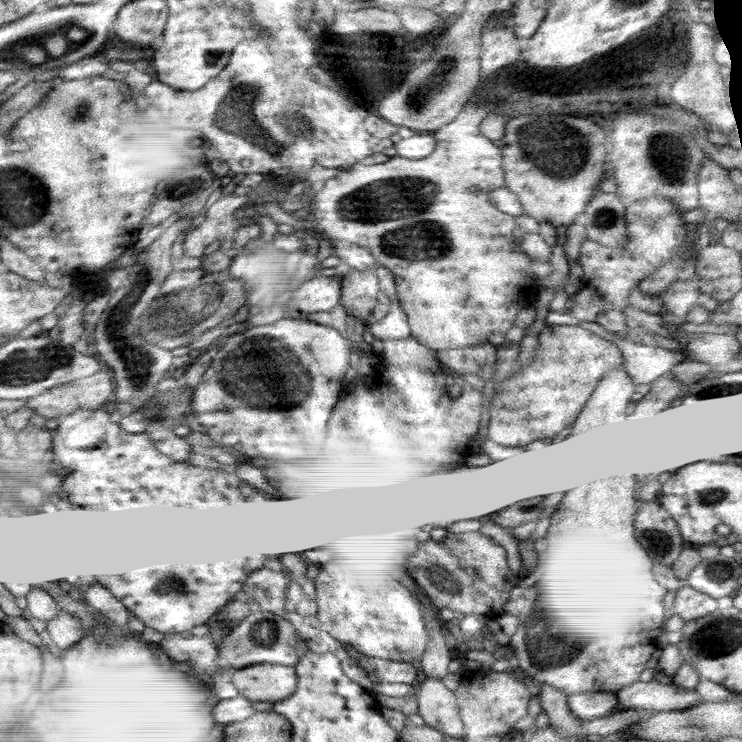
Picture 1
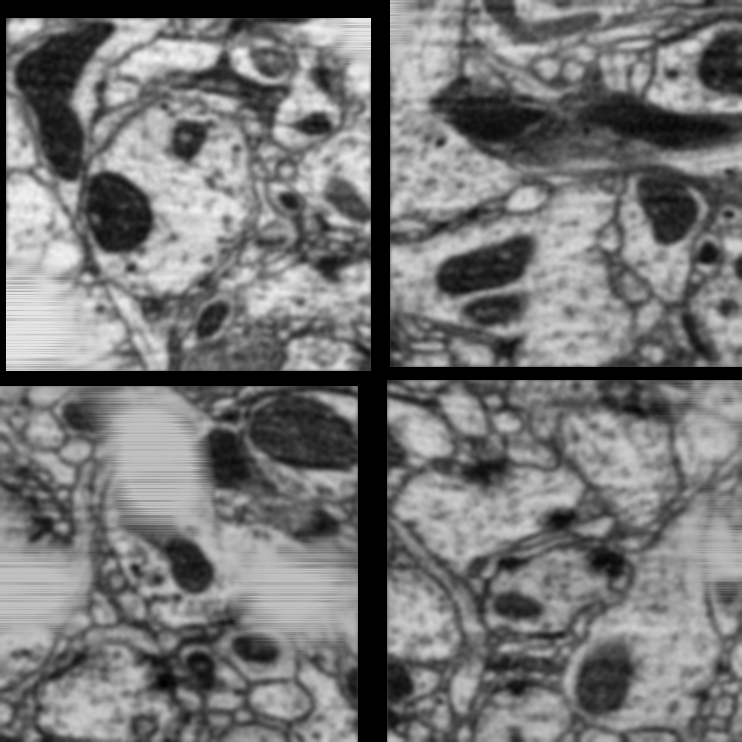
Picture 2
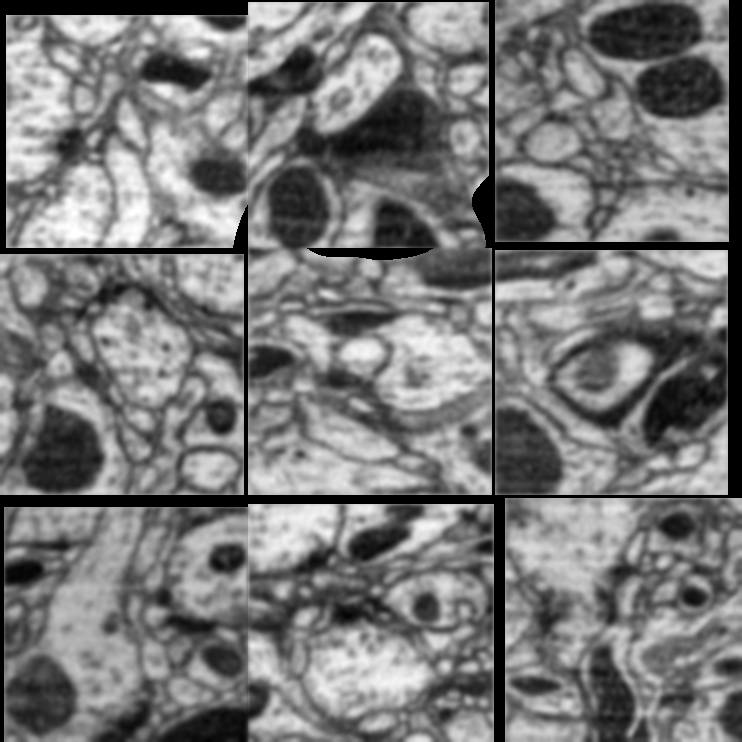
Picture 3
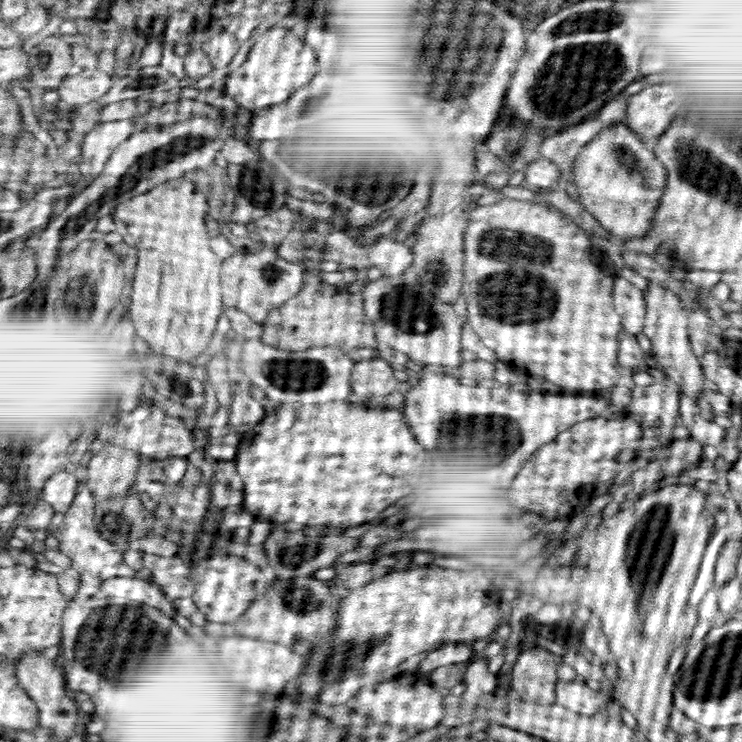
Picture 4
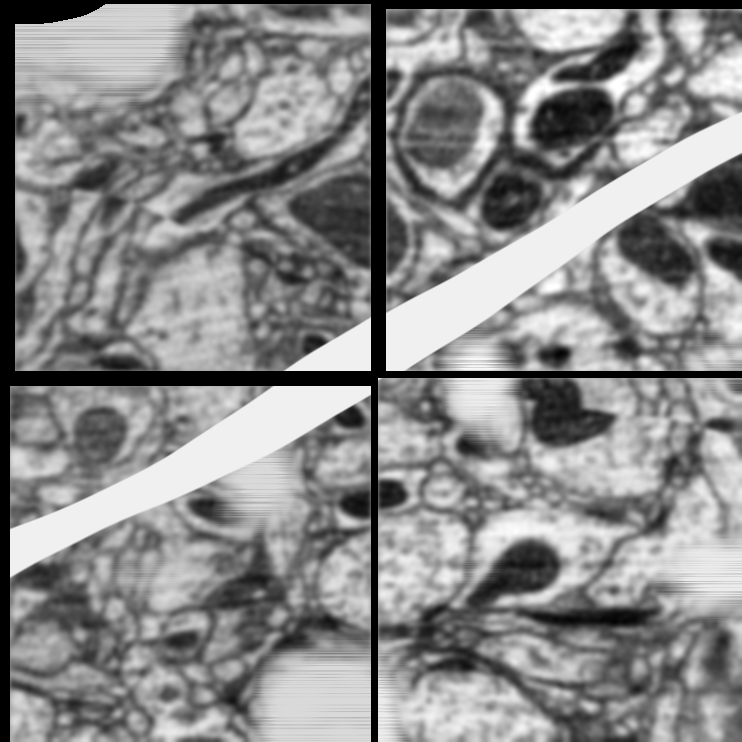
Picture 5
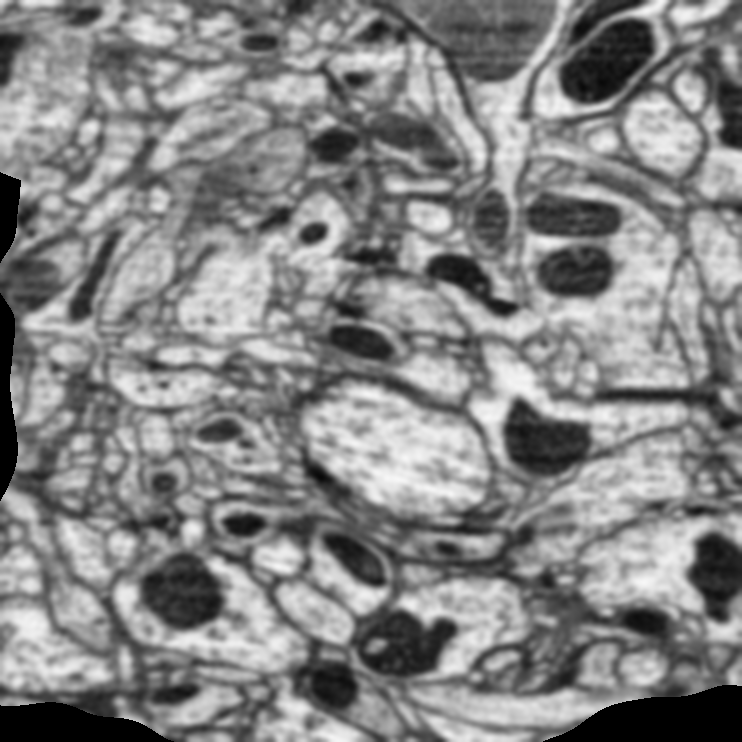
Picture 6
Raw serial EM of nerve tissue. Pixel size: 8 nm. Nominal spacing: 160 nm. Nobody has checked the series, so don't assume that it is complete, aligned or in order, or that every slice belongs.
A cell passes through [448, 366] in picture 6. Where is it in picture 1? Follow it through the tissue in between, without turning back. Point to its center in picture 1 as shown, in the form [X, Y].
[323, 294]

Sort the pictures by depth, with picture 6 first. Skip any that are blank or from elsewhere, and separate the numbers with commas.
6, 4, 5, 3, 1, 2

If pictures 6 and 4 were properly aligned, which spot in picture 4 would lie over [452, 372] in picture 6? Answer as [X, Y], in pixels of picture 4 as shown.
[377, 384]

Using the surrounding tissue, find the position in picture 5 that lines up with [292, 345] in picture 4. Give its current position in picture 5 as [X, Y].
[365, 476]

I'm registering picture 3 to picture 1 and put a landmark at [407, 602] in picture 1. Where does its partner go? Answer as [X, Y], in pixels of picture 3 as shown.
[397, 644]

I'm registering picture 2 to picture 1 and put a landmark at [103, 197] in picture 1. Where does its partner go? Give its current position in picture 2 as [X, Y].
[194, 233]

